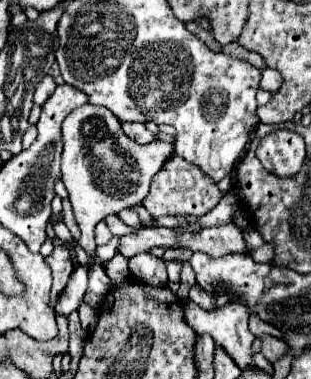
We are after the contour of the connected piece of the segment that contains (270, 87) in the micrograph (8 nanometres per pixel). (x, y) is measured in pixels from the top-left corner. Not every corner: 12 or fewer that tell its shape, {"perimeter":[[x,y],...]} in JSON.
{"perimeter":[[270,67],[262,69],[260,87],[274,91],[280,87],[280,75]]}

